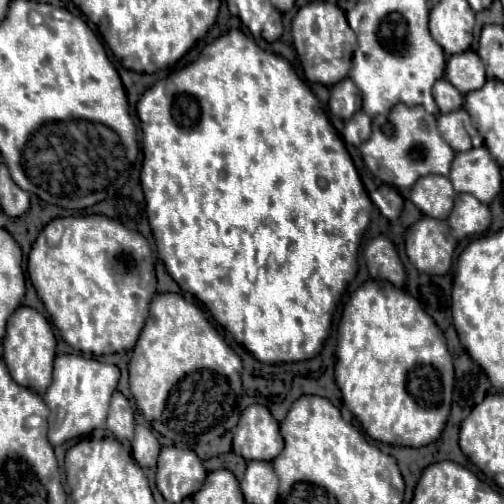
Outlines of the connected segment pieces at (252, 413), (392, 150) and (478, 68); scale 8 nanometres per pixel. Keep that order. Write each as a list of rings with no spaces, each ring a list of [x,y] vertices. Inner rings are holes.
[[[262,404],[248,406],[236,426],[232,450],[246,460],[270,462],[282,452],[282,446],[278,422],[268,414],[268,408]]]
[[[398,102],[388,114],[378,114],[372,118],[372,136],[360,146],[360,152],[368,170],[382,182],[396,188],[410,188],[424,174],[448,176],[454,158],[454,150],[440,138],[440,132],[436,130],[436,116],[428,114],[422,106],[406,106],[402,102]]]
[[[472,50],[454,54],[446,64],[446,78],[456,86],[456,90],[460,90],[460,94],[468,94],[484,86],[484,64]]]

